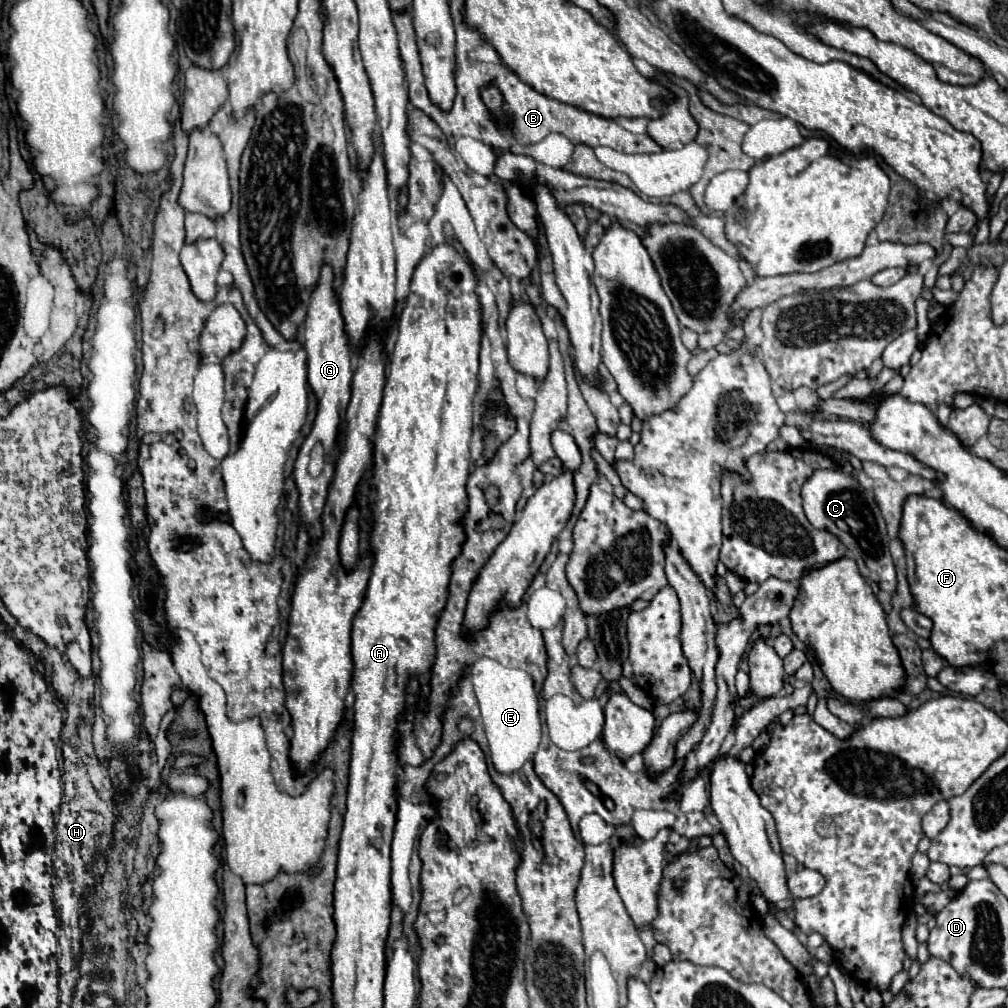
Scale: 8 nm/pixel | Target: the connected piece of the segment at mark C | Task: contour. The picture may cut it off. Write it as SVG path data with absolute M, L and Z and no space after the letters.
M846 462L840 464L838 470L816 470L806 484L802 486L804 512L808 522L818 530L832 532L856 560L858 570L864 578L872 578L882 592L896 592L896 570L888 550L888 534L878 504L870 500L860 486L860 482L852 476L852 466Z

